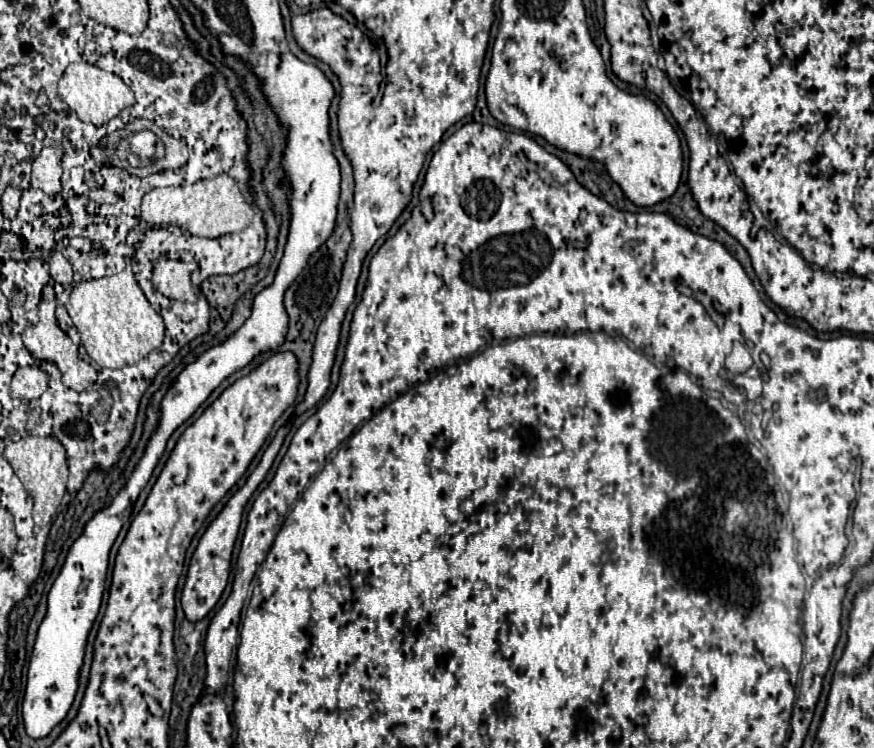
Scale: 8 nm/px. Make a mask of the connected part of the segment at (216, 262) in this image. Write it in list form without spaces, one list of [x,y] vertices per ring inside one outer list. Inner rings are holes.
[[[257,213],[251,221],[250,225],[241,233],[241,235],[230,235],[226,234],[217,239],[208,239],[208,238],[199,238],[197,239],[199,243],[195,245],[195,262],[199,261],[199,255],[207,255],[207,251],[209,251],[209,261],[203,261],[203,265],[199,265],[199,267],[203,267],[203,269],[197,269],[195,273],[193,273],[193,277],[203,277],[203,273],[209,273],[209,277],[214,276],[211,275],[211,271],[215,269],[215,271],[229,271],[229,273],[219,273],[219,275],[232,275],[235,274],[247,267],[255,265],[255,263],[259,263],[259,259],[263,257],[263,253],[265,253],[265,227],[263,227],[263,219],[261,219],[261,213]]]

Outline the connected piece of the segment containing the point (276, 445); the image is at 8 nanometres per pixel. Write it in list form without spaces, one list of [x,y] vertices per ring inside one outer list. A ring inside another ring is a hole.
[[[289,425],[282,426],[274,438],[271,441],[271,445],[265,449],[263,453],[263,459],[261,463],[255,467],[255,471],[247,477],[247,483],[237,491],[233,493],[233,497],[227,501],[227,505],[223,507],[223,511],[211,521],[211,525],[207,527],[207,531],[203,533],[203,537],[199,539],[199,545],[189,561],[189,569],[187,569],[187,579],[185,579],[185,587],[183,587],[183,595],[181,595],[181,605],[183,605],[183,611],[187,615],[189,621],[199,621],[203,619],[213,607],[215,603],[219,601],[225,585],[227,585],[227,579],[229,579],[229,571],[231,571],[231,555],[233,555],[233,545],[235,545],[235,539],[237,539],[237,533],[239,533],[239,527],[241,527],[241,515],[243,515],[243,507],[245,503],[249,501],[249,497],[253,495],[253,491],[259,487],[259,483],[265,479],[267,471],[271,469],[281,445],[290,431]]]

